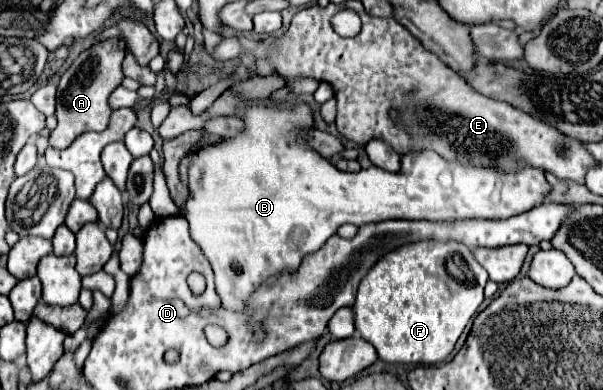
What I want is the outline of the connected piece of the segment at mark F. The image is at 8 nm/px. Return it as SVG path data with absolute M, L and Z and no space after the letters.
M421 240L405 244L379 260L361 280L355 300L355 328L371 342L383 362L391 364L441 364L453 352L455 342L465 330L471 316L483 302L487 272L475 262L471 250L459 242Z

